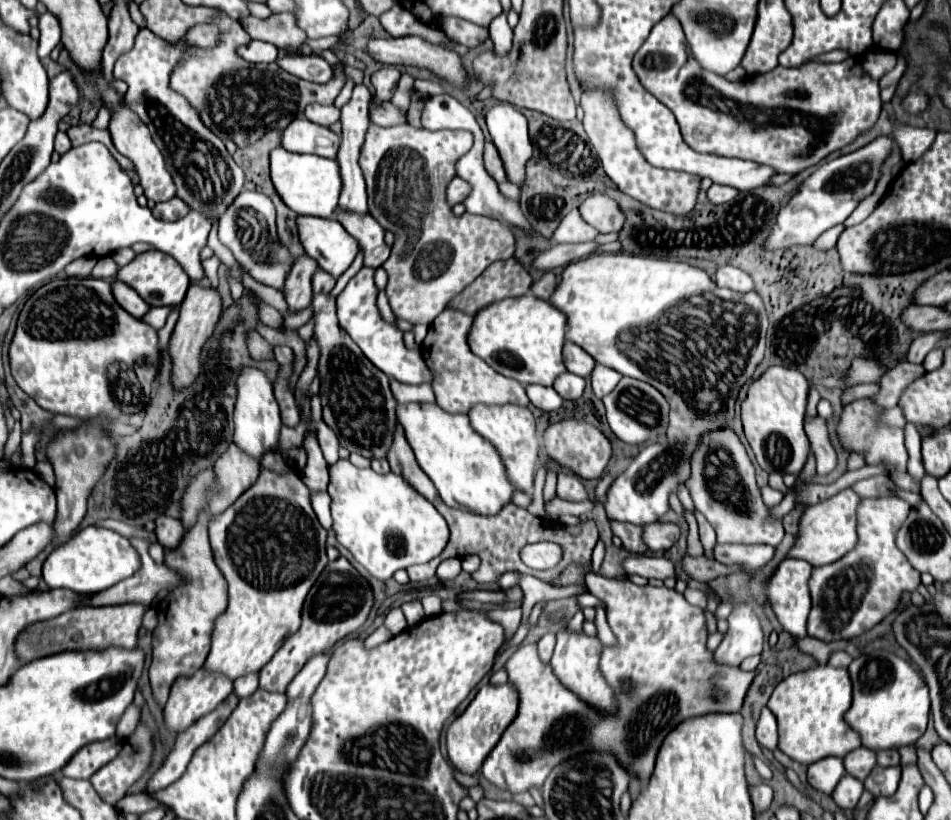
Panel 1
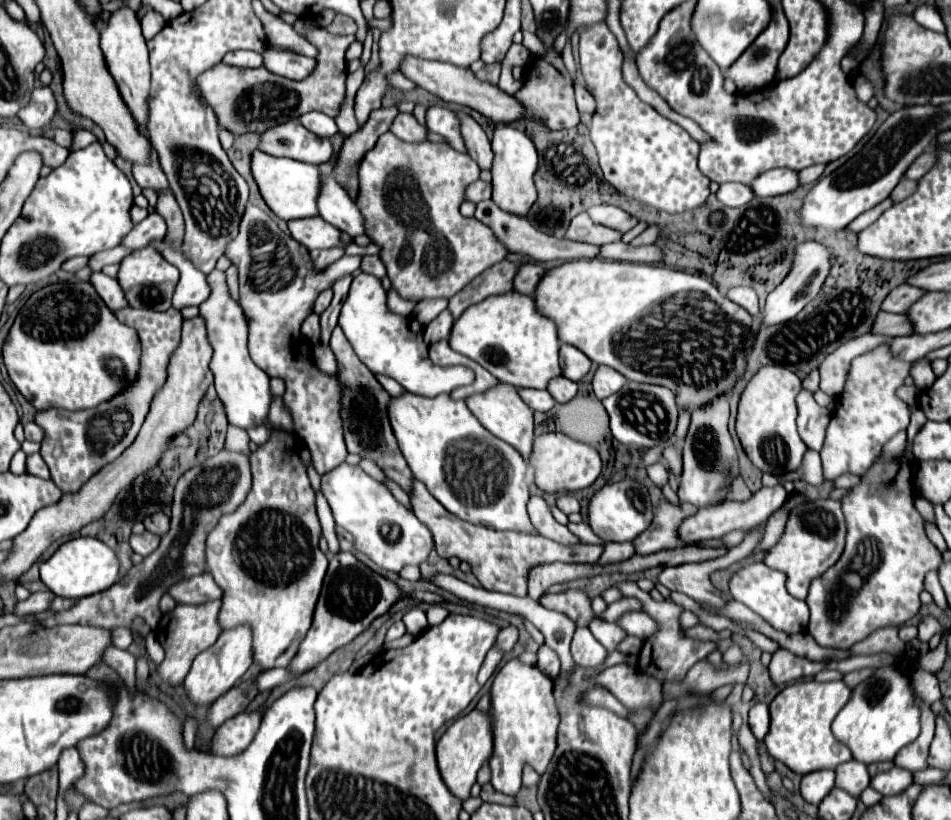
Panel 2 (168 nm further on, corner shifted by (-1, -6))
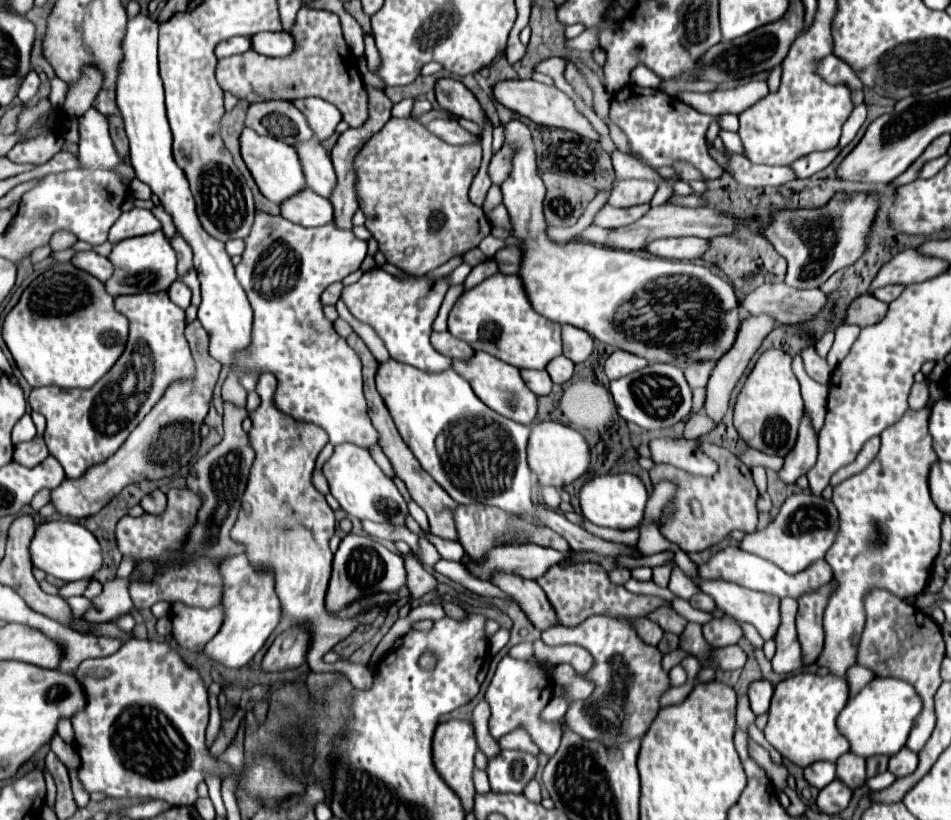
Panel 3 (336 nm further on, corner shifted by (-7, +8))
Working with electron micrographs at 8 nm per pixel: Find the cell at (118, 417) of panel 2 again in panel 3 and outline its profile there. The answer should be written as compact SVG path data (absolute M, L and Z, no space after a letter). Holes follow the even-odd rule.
M167 292L117 296L117 312L129 318L129 342L123 358L97 386L89 390L33 388L29 404L47 418L45 444L65 468L67 478L79 478L89 466L105 462L127 440L131 430L159 402L173 380L193 376L193 358L185 340L185 310L173 304Z

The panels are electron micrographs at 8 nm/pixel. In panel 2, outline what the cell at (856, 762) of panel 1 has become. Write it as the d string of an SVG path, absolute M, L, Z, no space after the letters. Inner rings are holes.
M851 760L851 762L837 766L835 774L837 774L835 786L855 798L859 798L859 794L869 786L869 780L871 780L867 774L867 766L857 760Z

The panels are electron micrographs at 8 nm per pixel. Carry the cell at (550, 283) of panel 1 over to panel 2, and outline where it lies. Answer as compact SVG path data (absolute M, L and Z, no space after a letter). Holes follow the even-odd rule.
M519 264L519 272L515 276L515 290L521 294L533 294L543 274L543 268L537 264Z

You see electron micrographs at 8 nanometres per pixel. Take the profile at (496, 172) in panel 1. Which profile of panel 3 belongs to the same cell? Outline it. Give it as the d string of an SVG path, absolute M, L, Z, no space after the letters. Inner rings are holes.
M443 78L435 84L435 94L437 94L437 102L445 110L455 114L457 118L467 118L467 120L475 122L481 128L481 132L485 130L487 114L481 108L481 104L477 102L477 98L461 82Z

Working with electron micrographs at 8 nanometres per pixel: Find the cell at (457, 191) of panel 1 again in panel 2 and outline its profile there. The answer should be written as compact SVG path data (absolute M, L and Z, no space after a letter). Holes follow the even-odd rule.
M477 180L477 182L469 184L467 190L465 190L465 198L475 202L475 204L481 202L481 200L489 200L491 198L491 184L483 182L483 180Z

